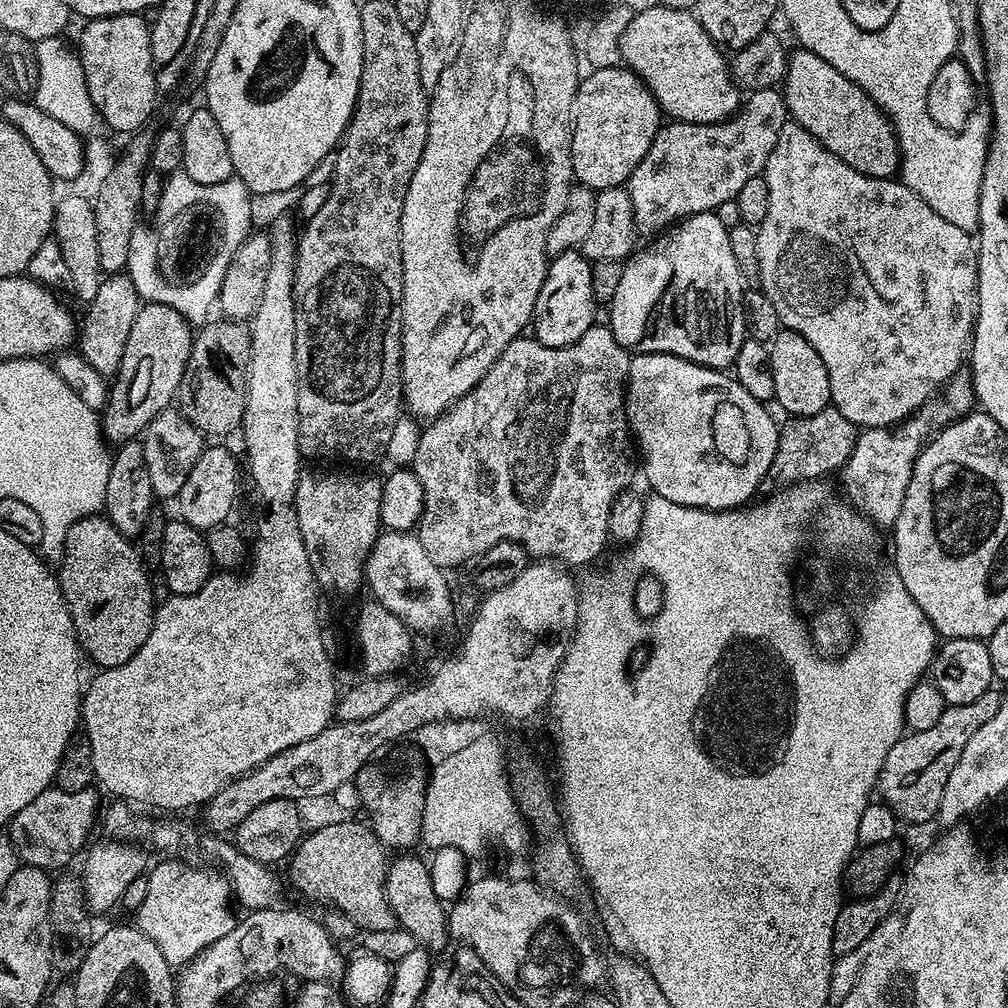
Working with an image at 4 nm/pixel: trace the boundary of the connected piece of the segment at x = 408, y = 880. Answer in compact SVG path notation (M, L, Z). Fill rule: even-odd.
M416 854L397 855L400 857L393 864L391 861L387 865L384 877L386 898L394 910L397 925L414 934L416 943L421 949L429 948L432 952L440 952L450 944L446 904L438 898L438 894L434 894L427 863L412 855Z

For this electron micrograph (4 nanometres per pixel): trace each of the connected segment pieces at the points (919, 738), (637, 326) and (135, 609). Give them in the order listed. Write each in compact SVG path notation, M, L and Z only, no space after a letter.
M990 690L982 694L982 698L974 698L974 702L947 705L942 718L938 718L937 724L930 726L930 730L909 731L901 736L884 759L878 781L879 799L901 821L909 820L912 824L935 821L942 806L942 790L946 790L946 778L950 778L950 770L958 766L958 758L962 758L966 742L970 742L972 735L978 734L978 730L982 730L982 726L994 718L1001 699L1001 693Z
M699 212L659 233L649 243L653 243L649 248L640 248L624 264L620 285L610 305L612 313L607 320L621 346L636 354L670 354L707 368L731 369L746 339L743 301L746 285L740 278L738 262L734 262L728 230L728 224L718 222L716 212Z
M107 518L79 520L66 534L64 551L58 561L58 579L70 618L74 622L76 641L85 653L92 655L97 669L122 666L150 638L152 623L156 617L157 601L152 594L152 580L144 573L141 557L131 556L133 541L121 535Z

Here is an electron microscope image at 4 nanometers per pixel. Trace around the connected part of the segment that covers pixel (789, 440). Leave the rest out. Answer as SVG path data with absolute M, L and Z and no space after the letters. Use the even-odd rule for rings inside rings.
M831 404L817 414L791 417L786 422L780 428L778 450L771 471L782 486L816 482L834 470L843 469L860 433L856 425Z

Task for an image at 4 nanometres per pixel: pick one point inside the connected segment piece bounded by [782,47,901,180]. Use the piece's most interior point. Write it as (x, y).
(836, 112)

